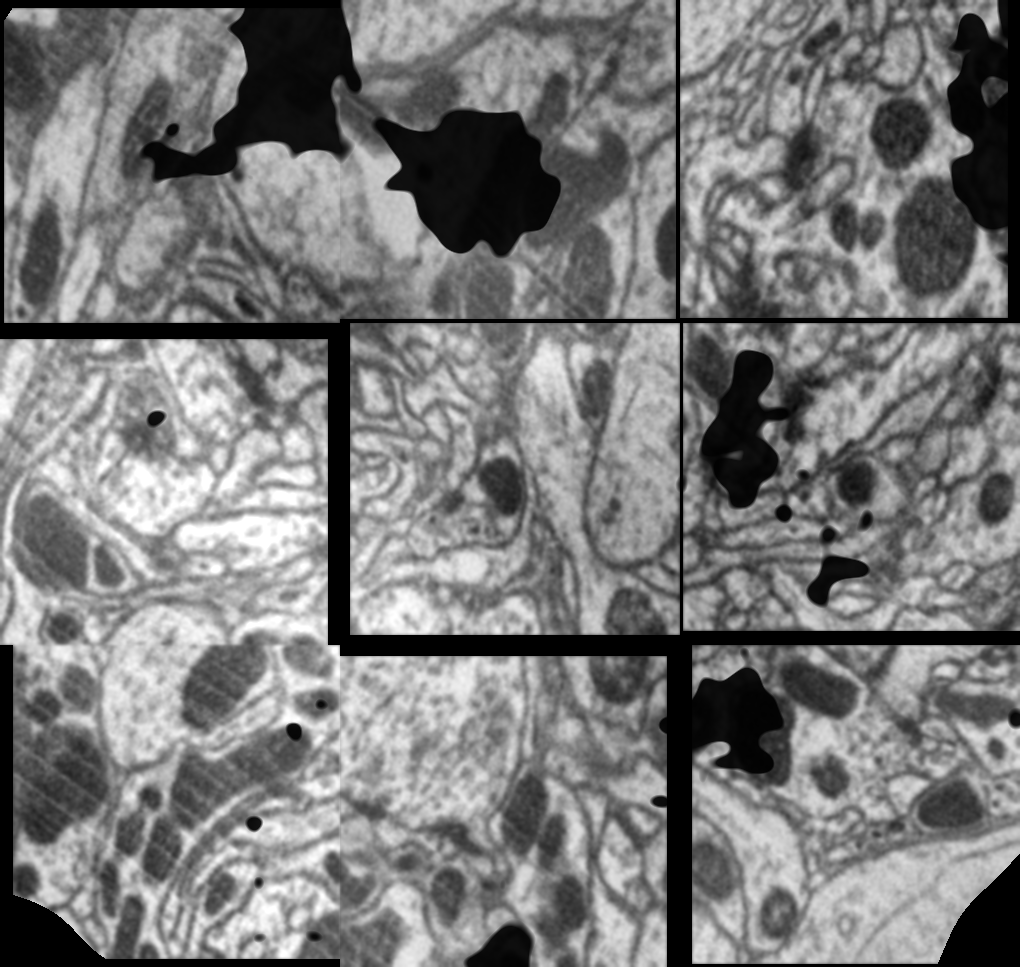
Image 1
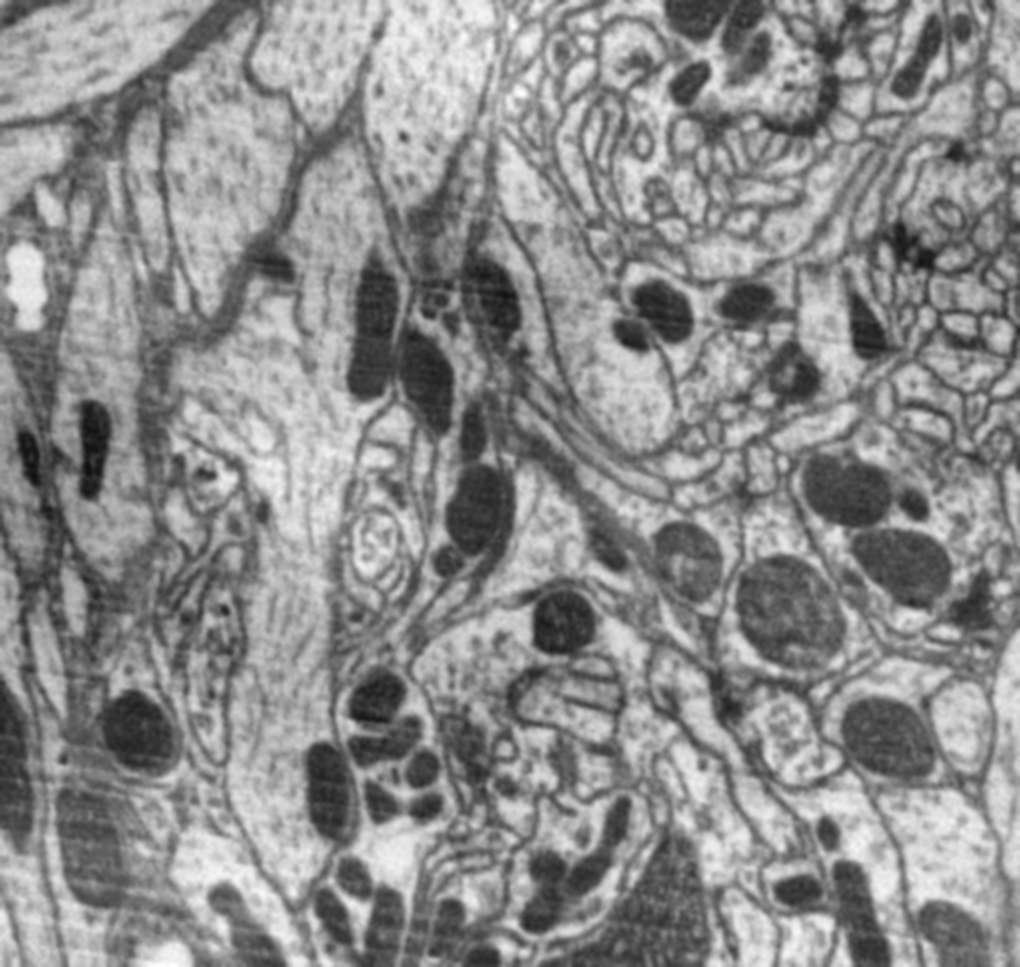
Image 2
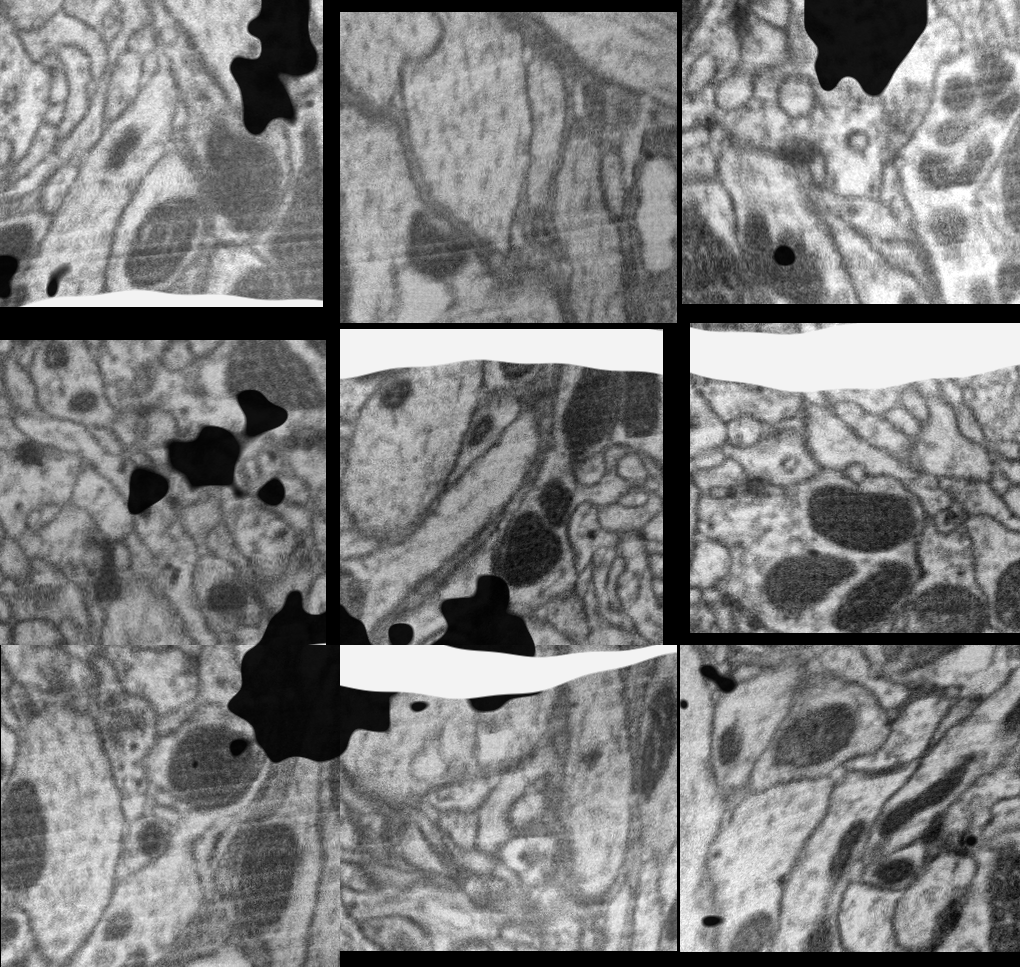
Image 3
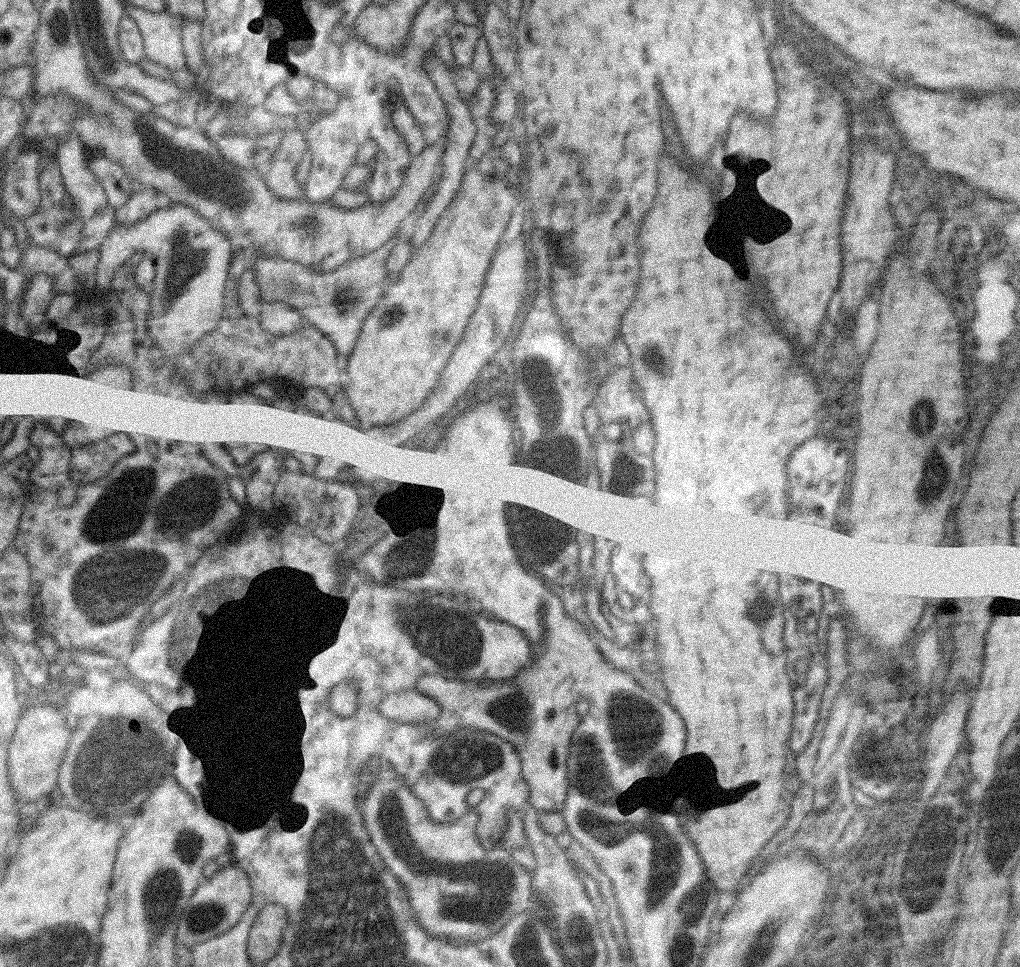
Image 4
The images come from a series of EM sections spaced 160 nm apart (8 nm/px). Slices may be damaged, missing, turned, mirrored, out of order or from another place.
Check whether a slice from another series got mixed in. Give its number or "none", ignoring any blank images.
none

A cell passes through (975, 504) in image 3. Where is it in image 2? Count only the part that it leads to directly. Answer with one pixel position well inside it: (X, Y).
(728, 480)

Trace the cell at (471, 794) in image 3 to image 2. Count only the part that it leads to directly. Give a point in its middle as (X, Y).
(209, 480)

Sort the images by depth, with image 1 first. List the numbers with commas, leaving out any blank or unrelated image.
1, 3, 2, 4

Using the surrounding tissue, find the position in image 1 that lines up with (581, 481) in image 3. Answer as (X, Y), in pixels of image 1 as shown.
(477, 404)

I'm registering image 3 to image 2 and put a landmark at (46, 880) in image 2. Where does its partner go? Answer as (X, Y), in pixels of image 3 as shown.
(309, 910)

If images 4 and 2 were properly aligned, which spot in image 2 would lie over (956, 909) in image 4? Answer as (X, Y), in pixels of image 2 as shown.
(62, 902)

